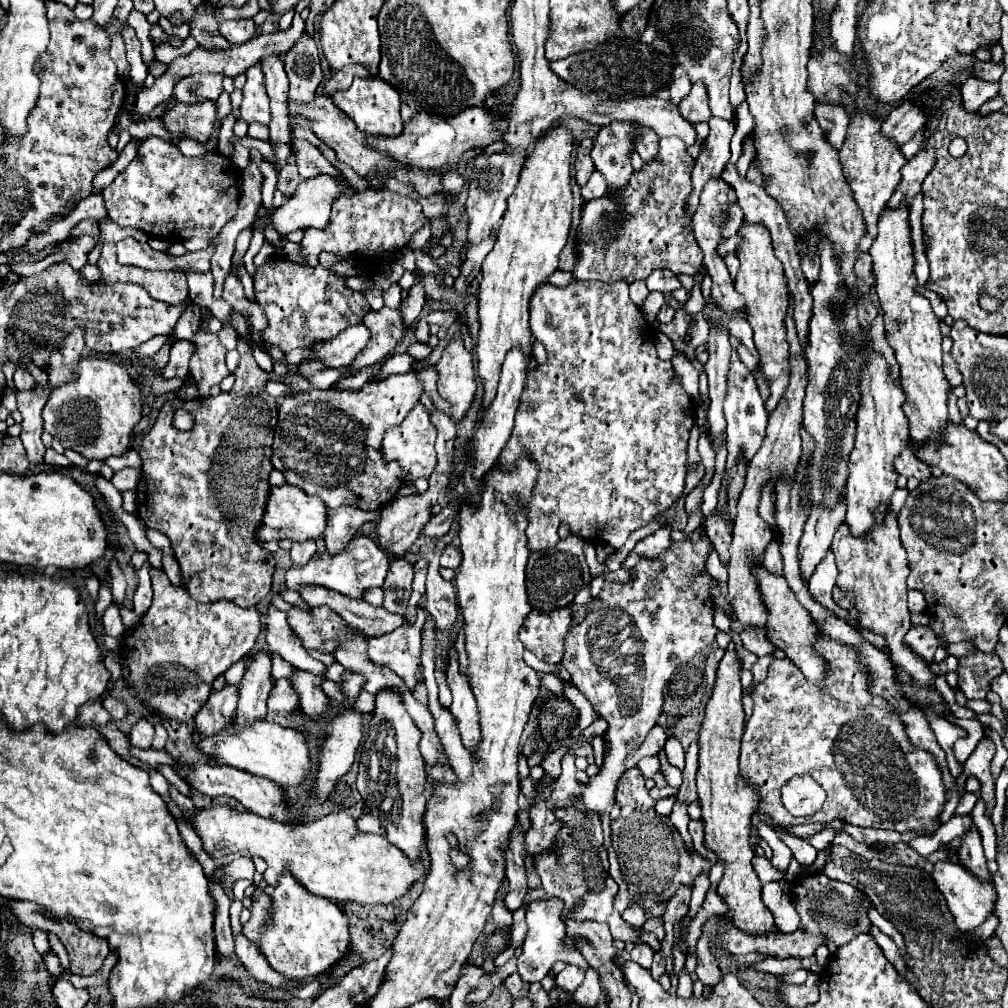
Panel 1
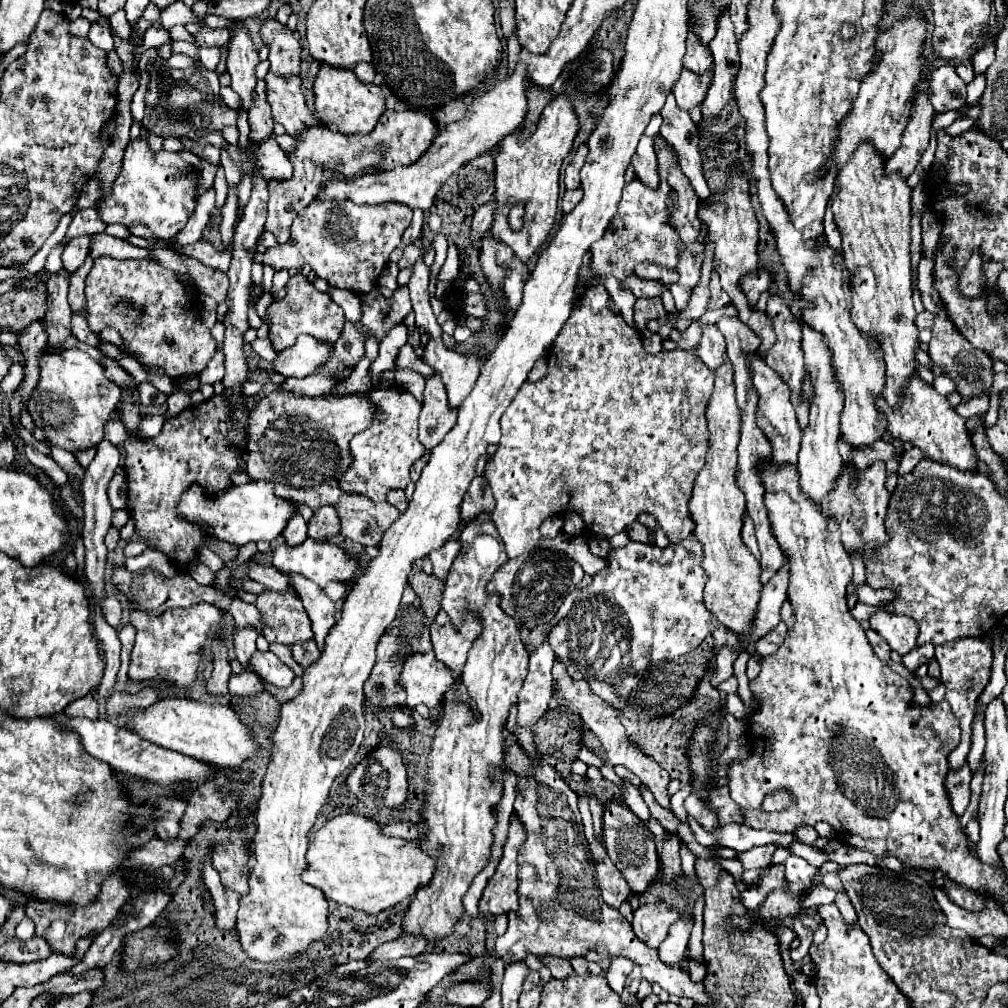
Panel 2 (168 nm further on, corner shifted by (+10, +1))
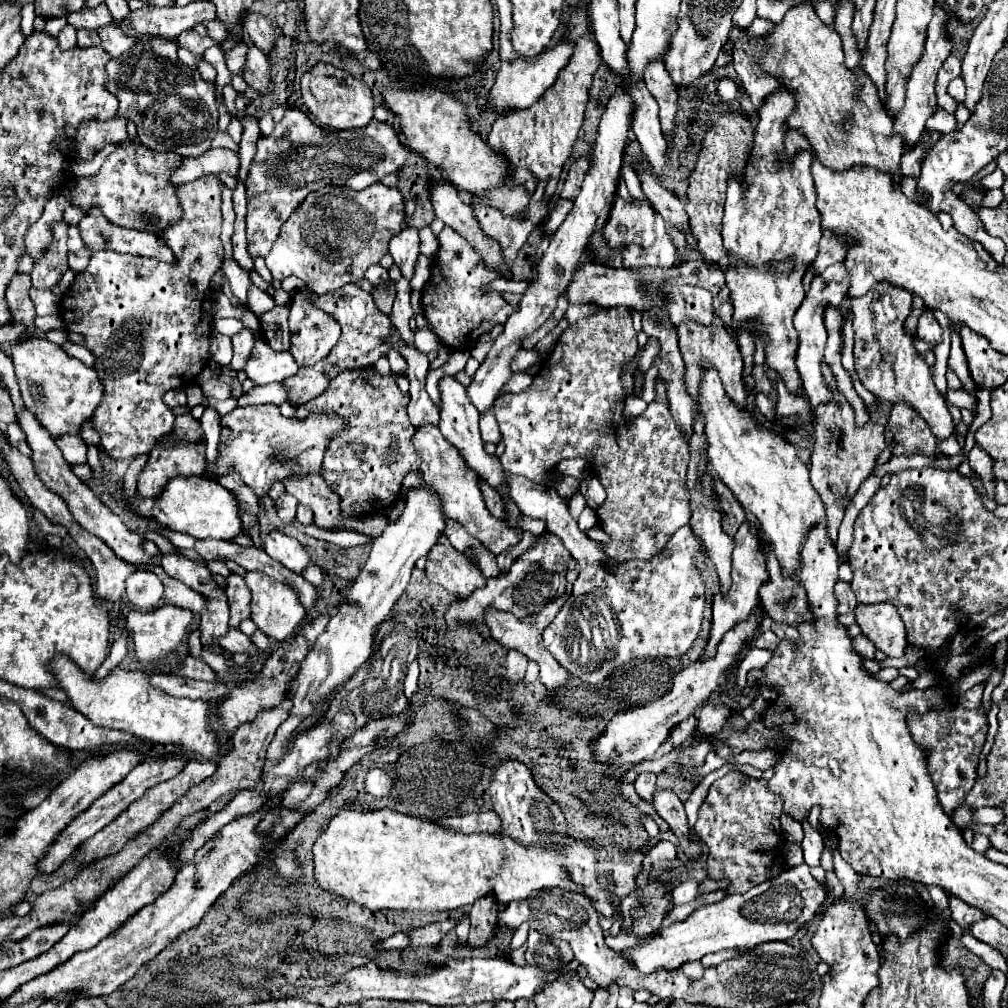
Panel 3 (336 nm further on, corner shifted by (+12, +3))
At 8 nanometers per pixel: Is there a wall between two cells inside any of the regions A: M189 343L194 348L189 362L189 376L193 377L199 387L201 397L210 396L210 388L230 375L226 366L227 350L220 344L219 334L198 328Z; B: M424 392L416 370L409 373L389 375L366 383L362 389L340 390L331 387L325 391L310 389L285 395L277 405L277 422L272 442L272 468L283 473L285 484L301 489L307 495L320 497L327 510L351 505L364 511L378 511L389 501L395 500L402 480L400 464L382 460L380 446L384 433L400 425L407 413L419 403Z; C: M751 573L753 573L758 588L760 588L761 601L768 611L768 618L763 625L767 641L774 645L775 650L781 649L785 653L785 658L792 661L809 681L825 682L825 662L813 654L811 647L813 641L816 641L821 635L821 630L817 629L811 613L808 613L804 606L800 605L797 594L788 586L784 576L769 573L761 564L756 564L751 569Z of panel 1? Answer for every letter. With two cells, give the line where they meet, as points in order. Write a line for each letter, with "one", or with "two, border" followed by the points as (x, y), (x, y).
A: one
B: one
C: one

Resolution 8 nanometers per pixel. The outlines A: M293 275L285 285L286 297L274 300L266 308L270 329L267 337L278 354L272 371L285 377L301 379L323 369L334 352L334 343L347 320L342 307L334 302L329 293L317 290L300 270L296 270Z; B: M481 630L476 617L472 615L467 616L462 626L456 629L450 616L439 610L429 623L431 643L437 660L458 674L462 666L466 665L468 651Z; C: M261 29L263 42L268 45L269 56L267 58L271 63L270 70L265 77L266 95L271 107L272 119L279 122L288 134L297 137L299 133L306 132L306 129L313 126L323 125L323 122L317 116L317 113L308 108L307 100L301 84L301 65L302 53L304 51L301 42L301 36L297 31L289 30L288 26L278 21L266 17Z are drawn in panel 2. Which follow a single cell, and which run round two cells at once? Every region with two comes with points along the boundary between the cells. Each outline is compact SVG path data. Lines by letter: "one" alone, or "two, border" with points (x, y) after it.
A: two, border (333, 343), (320, 341), (310, 333), (302, 333), (291, 345), (277, 353)
B: one
C: two, border (269, 71), (281, 77), (289, 78), (292, 75), (296, 75), (299, 78)

